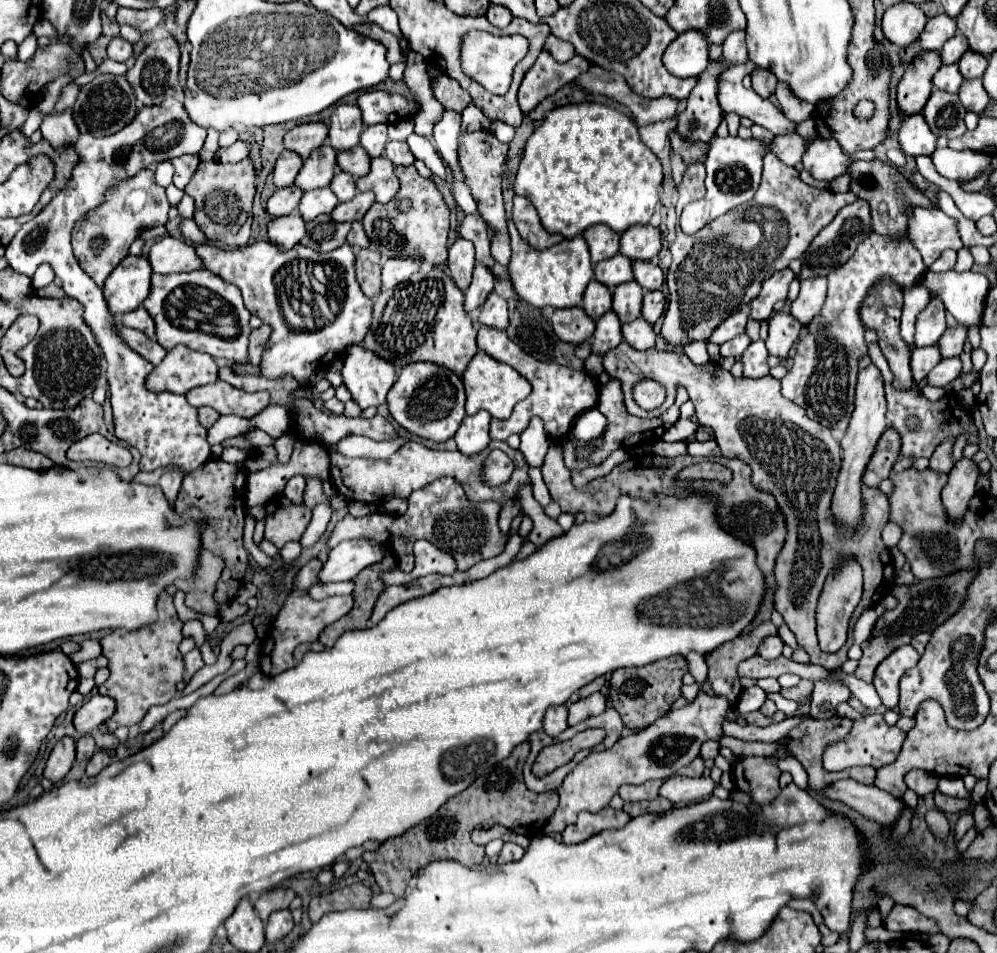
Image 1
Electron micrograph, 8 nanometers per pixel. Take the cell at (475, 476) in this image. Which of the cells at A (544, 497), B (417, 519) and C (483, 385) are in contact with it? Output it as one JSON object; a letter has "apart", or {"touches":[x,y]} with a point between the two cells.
{"A":{"touches":[528,474]},"B":{"touches":[461,487]},"C":"apart"}

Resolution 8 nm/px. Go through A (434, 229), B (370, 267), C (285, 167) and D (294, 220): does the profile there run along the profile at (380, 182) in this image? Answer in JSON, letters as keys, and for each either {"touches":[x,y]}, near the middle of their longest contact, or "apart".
{"A":{"touches":[396,191]},"B":"apart","C":"apart","D":"apart"}

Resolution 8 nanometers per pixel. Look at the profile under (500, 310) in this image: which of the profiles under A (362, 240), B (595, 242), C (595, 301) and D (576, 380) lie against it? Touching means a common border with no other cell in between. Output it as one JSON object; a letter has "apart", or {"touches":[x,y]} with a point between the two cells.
{"A":"apart","B":"apart","C":"apart","D":{"touches":[492,327]}}

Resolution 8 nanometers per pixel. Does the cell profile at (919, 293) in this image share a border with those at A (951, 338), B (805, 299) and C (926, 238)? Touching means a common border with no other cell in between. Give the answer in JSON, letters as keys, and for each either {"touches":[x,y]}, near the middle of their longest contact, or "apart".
{"A":"apart","B":"apart","C":"apart"}

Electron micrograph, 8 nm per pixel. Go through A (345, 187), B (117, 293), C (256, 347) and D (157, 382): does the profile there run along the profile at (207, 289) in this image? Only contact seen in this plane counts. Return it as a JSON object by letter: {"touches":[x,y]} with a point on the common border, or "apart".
{"A":"apart","B":{"touches":[149,289]},"C":{"touches":[247,346]},"D":{"touches":[192,349]}}

